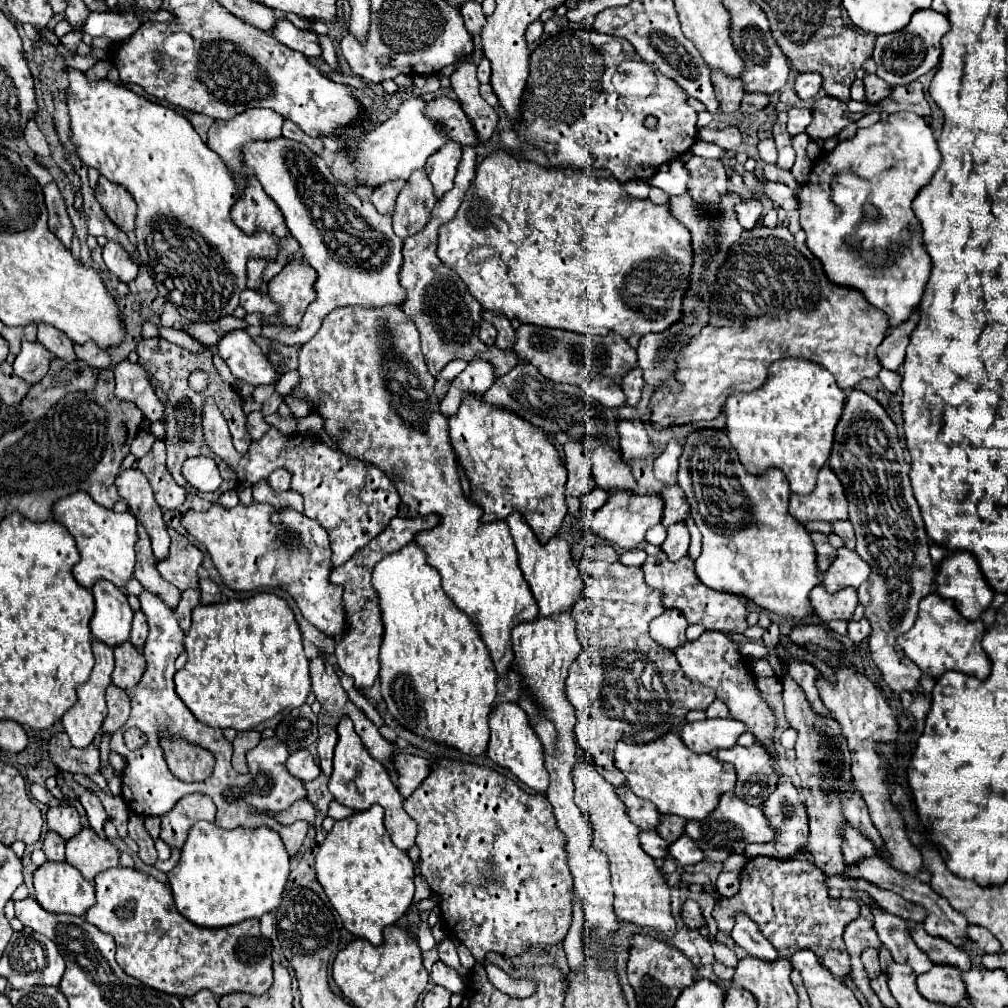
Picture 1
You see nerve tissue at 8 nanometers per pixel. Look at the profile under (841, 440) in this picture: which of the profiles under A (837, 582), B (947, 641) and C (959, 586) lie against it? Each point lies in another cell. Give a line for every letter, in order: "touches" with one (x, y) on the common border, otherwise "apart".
A: touches (864, 562)
B: touches (912, 625)
C: touches (934, 578)

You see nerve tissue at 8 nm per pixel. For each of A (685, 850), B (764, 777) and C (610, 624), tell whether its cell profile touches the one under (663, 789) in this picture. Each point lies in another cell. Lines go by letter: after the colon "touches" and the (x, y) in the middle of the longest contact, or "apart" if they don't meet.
A: apart
B: touches (732, 766)
C: touches (644, 743)

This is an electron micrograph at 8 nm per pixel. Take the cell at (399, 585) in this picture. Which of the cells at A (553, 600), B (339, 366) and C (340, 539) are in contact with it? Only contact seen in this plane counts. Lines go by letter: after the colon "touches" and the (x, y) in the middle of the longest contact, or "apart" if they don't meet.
A: apart
B: touches (457, 606)
C: apart

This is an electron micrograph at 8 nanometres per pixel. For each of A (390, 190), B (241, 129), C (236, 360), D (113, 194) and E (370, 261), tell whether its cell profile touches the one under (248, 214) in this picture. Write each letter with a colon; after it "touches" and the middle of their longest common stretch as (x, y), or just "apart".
A: apart
B: touches (245, 184)
C: apart
D: apart
E: touches (271, 199)

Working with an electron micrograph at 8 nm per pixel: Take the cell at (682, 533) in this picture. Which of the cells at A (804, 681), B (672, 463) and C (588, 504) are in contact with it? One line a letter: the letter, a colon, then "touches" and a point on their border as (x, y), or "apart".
A: apart
B: apart
C: apart

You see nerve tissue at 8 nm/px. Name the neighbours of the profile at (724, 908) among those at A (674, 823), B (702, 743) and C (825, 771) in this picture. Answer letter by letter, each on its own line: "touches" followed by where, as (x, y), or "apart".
A: apart
B: apart
C: touches (809, 859)

